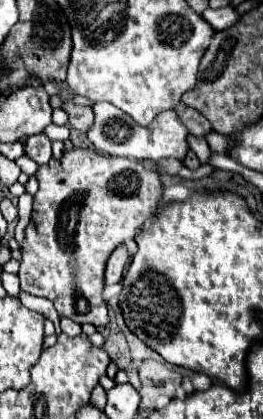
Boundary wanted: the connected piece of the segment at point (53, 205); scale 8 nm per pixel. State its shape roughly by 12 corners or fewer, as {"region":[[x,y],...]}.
{"region":[[141,161],[37,169],[21,289],[103,327],[109,255],[161,201]]}

